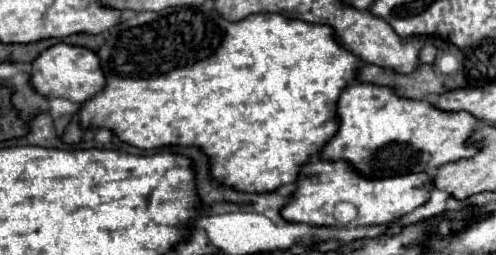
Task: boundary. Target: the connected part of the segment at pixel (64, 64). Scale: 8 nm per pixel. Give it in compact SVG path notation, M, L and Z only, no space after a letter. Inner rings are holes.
M57 43L35 57L35 61L31 63L29 83L43 97L63 97L73 103L85 103L105 87L105 77L99 65L99 57L93 51Z

